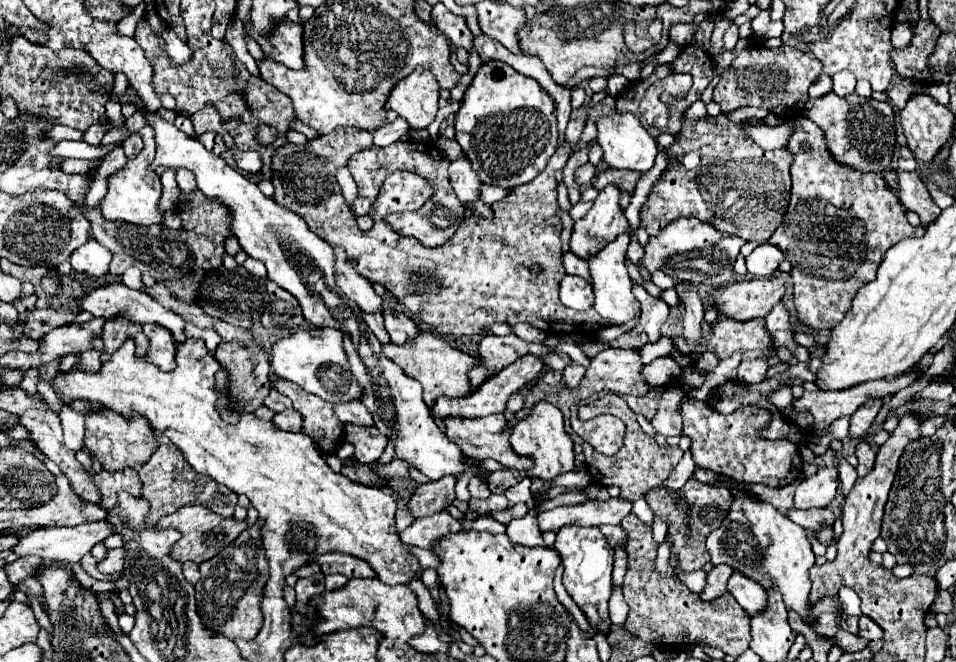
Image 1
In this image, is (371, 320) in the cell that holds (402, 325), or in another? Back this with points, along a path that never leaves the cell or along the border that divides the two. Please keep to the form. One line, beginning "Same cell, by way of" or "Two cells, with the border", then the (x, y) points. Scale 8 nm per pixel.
Two cells, with the border (382, 313), (387, 333), (389, 334), (389, 337), (391, 338), (392, 342)

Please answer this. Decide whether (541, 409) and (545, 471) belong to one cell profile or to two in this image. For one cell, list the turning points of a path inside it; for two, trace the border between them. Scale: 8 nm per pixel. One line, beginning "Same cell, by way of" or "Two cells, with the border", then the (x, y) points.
Same cell, by way of (545, 420)

